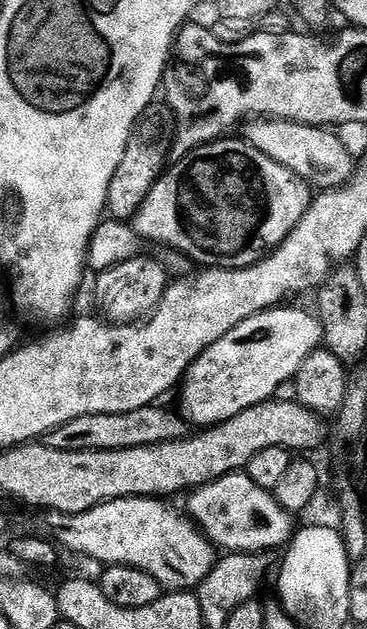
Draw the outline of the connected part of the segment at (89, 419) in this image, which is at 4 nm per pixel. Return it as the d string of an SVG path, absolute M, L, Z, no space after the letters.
M158 404L146 405L137 411L116 413L108 411L97 415L81 415L60 429L52 429L45 443L57 451L125 451L129 447L149 447L166 441L179 441L188 436L189 427L182 416L159 409Z

